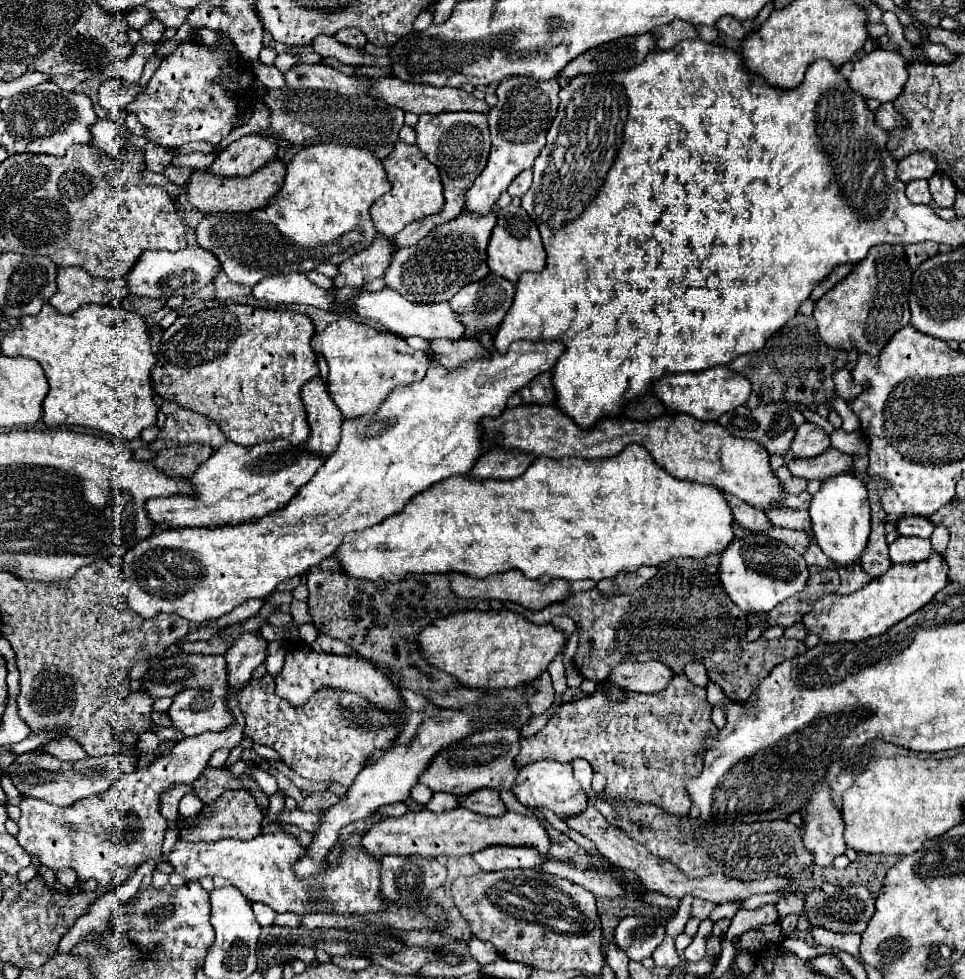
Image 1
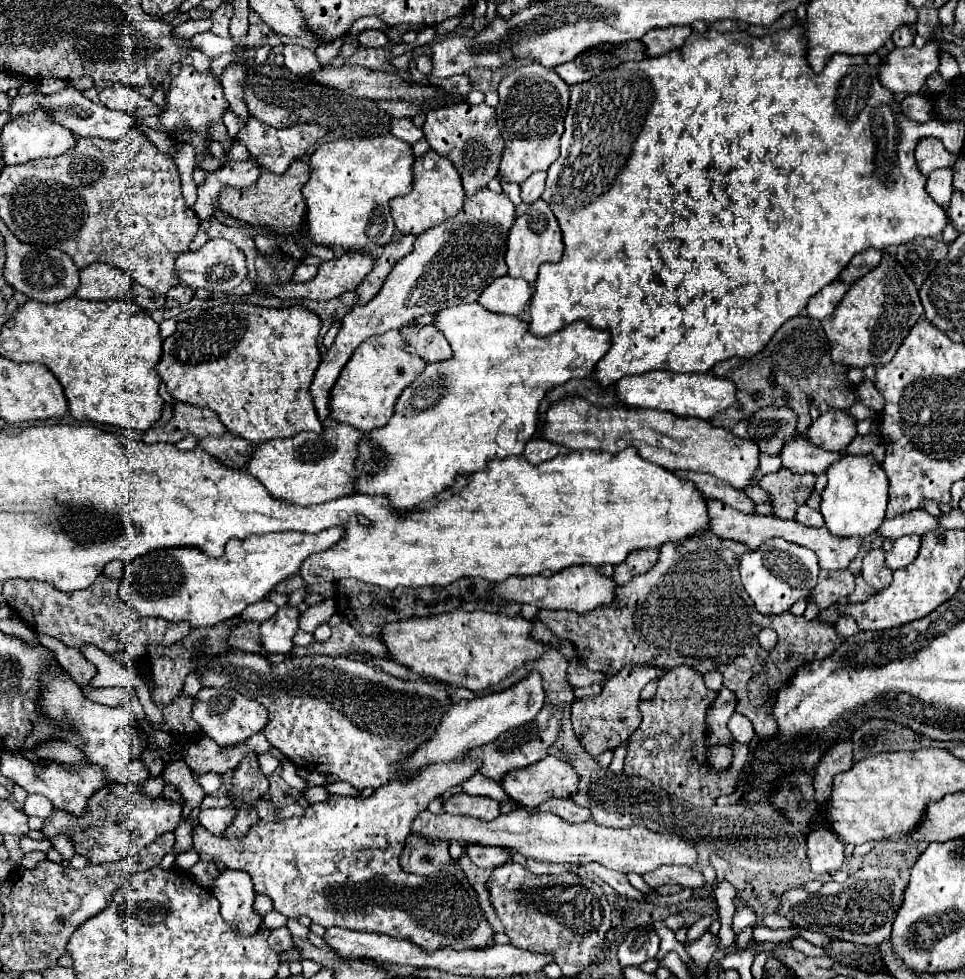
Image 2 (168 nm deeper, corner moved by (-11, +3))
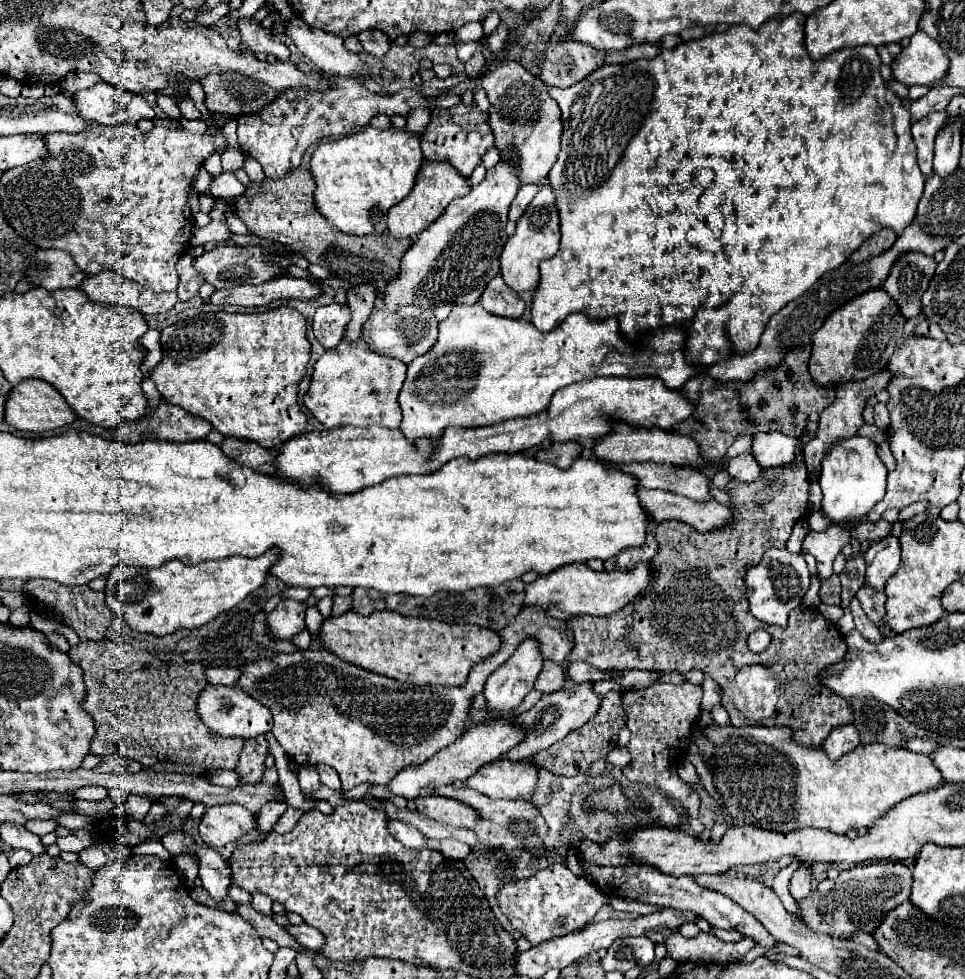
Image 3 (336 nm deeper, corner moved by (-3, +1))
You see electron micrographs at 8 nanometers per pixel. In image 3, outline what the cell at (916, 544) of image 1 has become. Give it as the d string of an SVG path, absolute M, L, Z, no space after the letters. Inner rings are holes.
M886 536L882 542L872 544L864 552L866 560L866 584L872 588L884 588L886 580L900 566L900 540Z

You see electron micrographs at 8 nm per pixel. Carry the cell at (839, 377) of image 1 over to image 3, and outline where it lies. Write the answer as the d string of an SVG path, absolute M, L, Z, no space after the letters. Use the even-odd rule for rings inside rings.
M876 404L874 406L874 422L876 422L876 426L880 428L880 430L884 430L886 426L888 426L888 422L890 422L890 418L888 418L888 410L886 410L886 404Z

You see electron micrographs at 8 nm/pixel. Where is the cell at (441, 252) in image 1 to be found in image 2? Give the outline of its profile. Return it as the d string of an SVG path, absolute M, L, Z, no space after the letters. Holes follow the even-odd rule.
M482 188L474 196L466 196L464 206L456 216L444 220L442 224L426 230L416 238L412 252L398 260L378 296L362 308L352 308L342 318L342 328L336 336L336 342L318 366L314 382L310 386L320 420L326 420L330 416L328 396L332 384L336 382L344 364L350 360L352 352L366 338L400 328L418 316L438 312L442 308L476 302L488 284L508 272L504 254L514 218L514 204L504 192L496 194L488 188Z

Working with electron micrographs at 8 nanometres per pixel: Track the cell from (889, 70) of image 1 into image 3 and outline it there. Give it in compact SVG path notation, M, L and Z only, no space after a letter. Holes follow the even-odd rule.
M918 30L910 44L894 58L890 64L892 76L906 84L934 84L948 70L948 56L942 52L936 40L932 40L926 32Z

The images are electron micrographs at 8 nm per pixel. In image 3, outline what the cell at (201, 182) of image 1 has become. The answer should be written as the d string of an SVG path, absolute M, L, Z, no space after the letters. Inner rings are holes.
M294 168L284 178L266 178L262 182L252 182L246 192L232 202L232 210L258 238L274 240L274 244L282 246L286 252L302 254L304 258L308 258L308 262L328 268L330 274L340 280L348 280L352 284L374 282L376 286L384 286L388 278L398 274L402 252L406 252L412 244L408 238L398 240L386 234L354 238L342 234L340 230L334 230L322 218L322 214L318 214L312 202L312 194L312 174L304 168Z

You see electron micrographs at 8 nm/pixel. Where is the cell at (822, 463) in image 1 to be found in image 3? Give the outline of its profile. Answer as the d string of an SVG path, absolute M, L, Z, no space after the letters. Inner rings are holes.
M764 432L764 434L756 434L752 452L762 468L788 466L796 460L798 444L800 442L796 442L796 438L790 438L786 434Z

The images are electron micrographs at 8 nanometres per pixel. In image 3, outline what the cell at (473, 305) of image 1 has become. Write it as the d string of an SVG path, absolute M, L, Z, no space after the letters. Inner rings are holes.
M500 276L488 282L486 290L480 296L480 304L486 312L506 318L520 318L524 312L524 300L518 296L518 292L510 290L510 286L506 286Z

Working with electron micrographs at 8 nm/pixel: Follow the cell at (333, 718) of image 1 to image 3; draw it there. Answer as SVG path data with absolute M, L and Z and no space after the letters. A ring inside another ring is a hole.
M524 608L510 626L500 630L502 634L502 650L490 658L490 662L482 662L482 666L474 666L470 672L470 678L464 686L414 686L414 684L402 684L394 678L386 678L382 674L374 674L370 670L364 670L360 666L354 666L350 662L344 662L336 654L330 654L328 650L298 650L294 654L276 654L266 660L256 660L250 664L240 666L240 678L234 686L248 692L250 698L262 702L274 716L274 728L272 736L276 742L286 750L290 760L296 760L300 766L318 766L328 764L332 766L342 780L342 790L352 790L358 784L370 782L370 784L388 784L394 774L406 766L418 766L418 762L426 762L426 758L434 756L448 744L452 744L456 738L462 736L464 724L470 716L470 702L474 694L482 692L486 678L504 664L514 650L524 642L526 638L534 638L540 646L540 654L544 660L552 660L554 664L562 666L572 682L584 682L584 680L610 680L610 672L600 672L592 668L586 662L570 662L564 666L566 656L572 648L572 632L566 626L564 620L554 620L544 614L544 610L538 608Z

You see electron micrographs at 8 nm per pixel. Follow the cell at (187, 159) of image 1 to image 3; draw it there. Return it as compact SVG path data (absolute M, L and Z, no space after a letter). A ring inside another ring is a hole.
M246 156L244 158L244 172L248 174L248 178L254 182L262 182L264 180L264 172L262 172L262 166L254 160L254 158L250 158L250 156Z

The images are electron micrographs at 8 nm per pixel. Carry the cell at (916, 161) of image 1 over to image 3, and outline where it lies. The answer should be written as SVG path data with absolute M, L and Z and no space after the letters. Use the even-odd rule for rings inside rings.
M932 112L926 118L918 120L912 124L912 136L916 142L916 158L918 158L918 166L924 174L924 178L932 176L932 156L934 156L934 138L938 134L938 130L942 128L942 124L946 122L946 112Z

